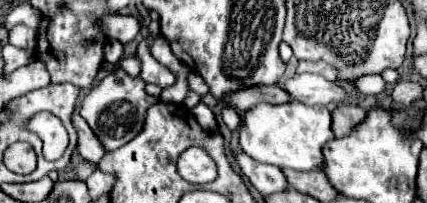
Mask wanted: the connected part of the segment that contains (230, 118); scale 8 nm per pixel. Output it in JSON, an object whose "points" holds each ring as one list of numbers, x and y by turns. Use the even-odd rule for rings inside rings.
{"points":[[225,106,222,109,222,119,231,130,237,129,241,124,241,116,238,111,232,107]]}

